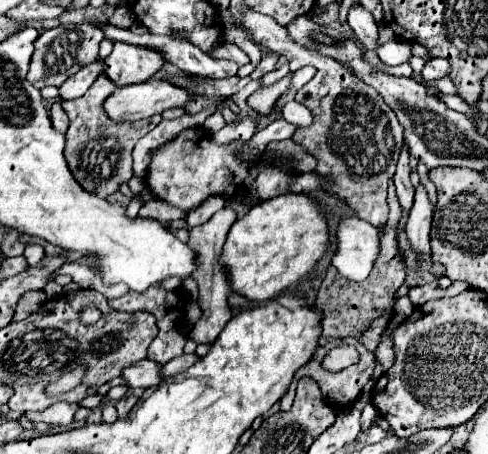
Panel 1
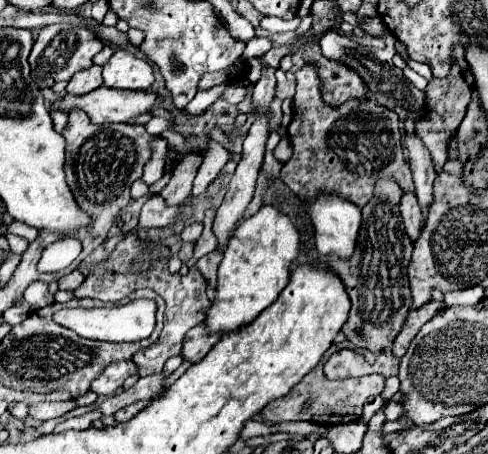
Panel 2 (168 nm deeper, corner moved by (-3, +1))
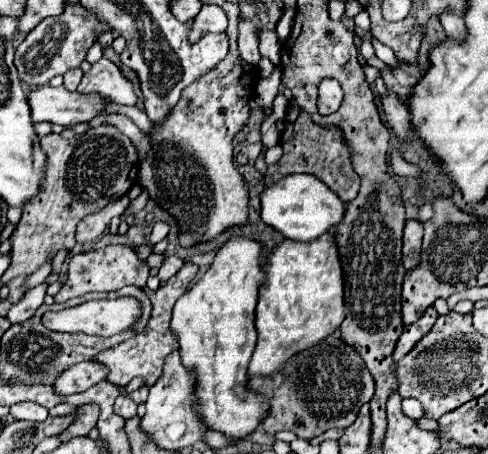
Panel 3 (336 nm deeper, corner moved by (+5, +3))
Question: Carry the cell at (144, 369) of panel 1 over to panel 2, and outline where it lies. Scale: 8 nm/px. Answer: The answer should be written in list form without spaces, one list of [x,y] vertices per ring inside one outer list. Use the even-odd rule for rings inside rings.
[[[118,361],[116,365],[108,365],[108,369],[104,369],[96,381],[92,381],[92,391],[102,397],[110,397],[122,389],[122,383],[130,375],[138,375],[138,367],[132,361]]]

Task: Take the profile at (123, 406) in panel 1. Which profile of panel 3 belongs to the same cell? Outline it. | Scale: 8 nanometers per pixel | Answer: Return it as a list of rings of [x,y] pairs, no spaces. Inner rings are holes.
[[[118,397],[116,399],[116,403],[114,403],[114,411],[120,415],[120,417],[124,417],[124,419],[130,419],[130,417],[134,417],[136,415],[136,403],[134,401],[130,401],[128,397]]]

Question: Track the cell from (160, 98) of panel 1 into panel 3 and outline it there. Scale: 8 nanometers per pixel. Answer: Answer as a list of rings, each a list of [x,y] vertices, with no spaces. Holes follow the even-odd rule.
[[[38,87],[28,93],[28,103],[32,111],[32,123],[56,123],[62,127],[86,123],[100,115],[100,111],[108,103],[100,103],[96,95],[92,99],[84,99],[80,93],[66,91],[64,87]]]

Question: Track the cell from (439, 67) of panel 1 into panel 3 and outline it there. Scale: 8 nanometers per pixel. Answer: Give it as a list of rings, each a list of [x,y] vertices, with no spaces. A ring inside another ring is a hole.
[[[372,43],[372,47],[374,47],[374,53],[376,53],[376,57],[380,59],[380,61],[384,61],[386,65],[388,63],[398,63],[398,59],[396,59],[396,55],[388,49],[388,47],[384,47],[382,43]]]

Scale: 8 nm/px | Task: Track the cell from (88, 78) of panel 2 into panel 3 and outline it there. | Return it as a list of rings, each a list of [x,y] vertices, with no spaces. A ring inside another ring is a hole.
[[[70,69],[64,73],[64,87],[68,91],[76,91],[80,79],[82,79],[82,69]]]

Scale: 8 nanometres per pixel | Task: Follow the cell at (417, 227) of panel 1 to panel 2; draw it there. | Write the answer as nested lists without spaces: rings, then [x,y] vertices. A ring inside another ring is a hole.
[[[406,137],[406,147],[410,151],[410,169],[412,169],[412,177],[414,177],[414,185],[416,185],[418,203],[424,211],[428,211],[434,201],[432,183],[436,179],[432,159],[428,157],[428,149],[424,149],[424,145],[418,137]]]

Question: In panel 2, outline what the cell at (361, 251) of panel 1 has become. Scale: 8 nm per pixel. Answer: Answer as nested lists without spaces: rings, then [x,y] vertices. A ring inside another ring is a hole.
[[[318,197],[308,203],[308,213],[314,223],[320,255],[336,255],[340,259],[354,255],[362,225],[360,207],[342,197]]]

